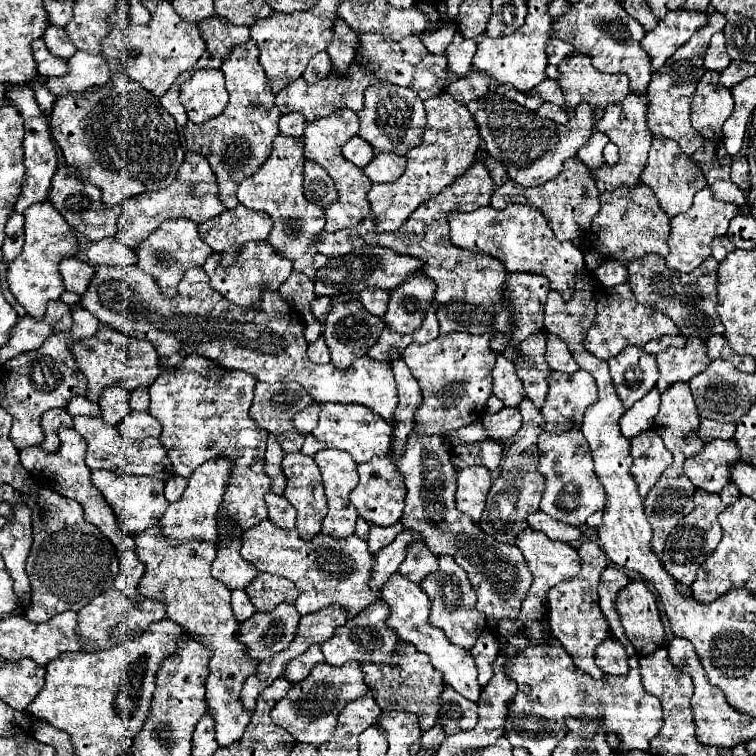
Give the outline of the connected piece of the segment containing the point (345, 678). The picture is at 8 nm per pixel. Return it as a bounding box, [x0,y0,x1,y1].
[271,663,369,745]

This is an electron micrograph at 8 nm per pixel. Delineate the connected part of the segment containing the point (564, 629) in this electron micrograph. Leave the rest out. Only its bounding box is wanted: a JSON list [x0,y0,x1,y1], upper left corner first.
[549,537,609,679]

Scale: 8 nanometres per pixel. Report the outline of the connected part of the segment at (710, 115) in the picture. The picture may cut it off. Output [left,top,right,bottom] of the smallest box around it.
[691,71,733,139]

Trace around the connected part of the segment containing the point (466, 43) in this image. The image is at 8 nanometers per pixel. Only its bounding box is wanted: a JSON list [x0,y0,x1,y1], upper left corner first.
[445,33,477,75]

